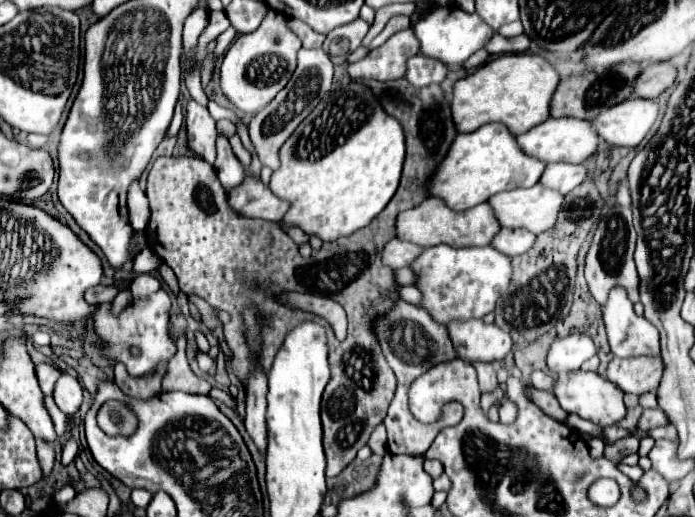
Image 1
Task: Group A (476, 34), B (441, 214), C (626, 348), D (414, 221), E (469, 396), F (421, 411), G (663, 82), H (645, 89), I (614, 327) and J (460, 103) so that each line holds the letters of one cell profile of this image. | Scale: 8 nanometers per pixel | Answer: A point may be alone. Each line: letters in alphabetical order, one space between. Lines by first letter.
A
B D
C I
E F
G H
J

